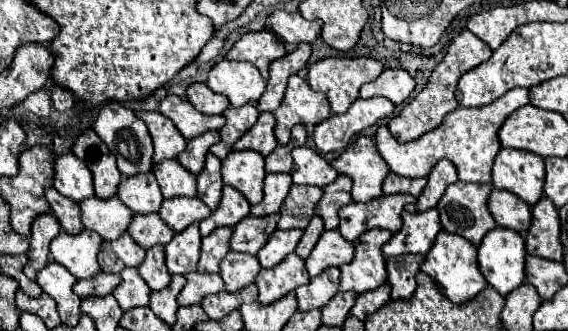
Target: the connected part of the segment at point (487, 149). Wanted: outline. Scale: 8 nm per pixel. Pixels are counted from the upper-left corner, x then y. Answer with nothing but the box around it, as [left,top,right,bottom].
[375,88,529,184]

